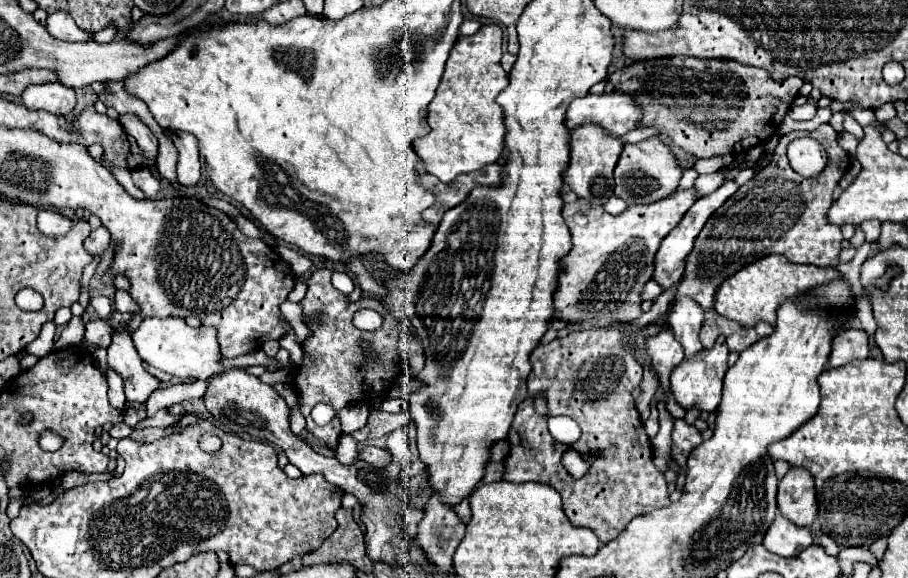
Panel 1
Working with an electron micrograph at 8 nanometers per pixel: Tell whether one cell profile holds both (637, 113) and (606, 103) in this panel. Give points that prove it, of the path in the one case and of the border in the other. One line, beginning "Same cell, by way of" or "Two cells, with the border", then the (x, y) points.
Same cell, by way of (620, 112)

